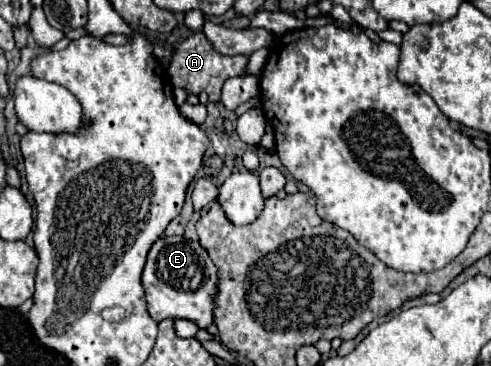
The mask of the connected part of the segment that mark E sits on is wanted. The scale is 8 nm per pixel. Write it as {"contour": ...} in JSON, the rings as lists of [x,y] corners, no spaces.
{"contour":[[[182,235],[158,239],[148,253],[142,285],[146,291],[148,313],[156,323],[162,319],[188,319],[196,323],[198,329],[208,329],[214,323],[218,275],[216,265],[198,241],[184,239]]]}

